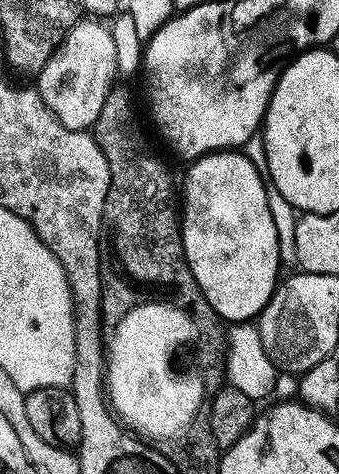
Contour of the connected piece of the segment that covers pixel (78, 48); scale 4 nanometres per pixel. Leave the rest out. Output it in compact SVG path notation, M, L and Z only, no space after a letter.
M81 19L61 40L61 46L36 74L35 88L47 107L68 129L88 130L99 119L117 73L117 41L108 24L97 19Z

